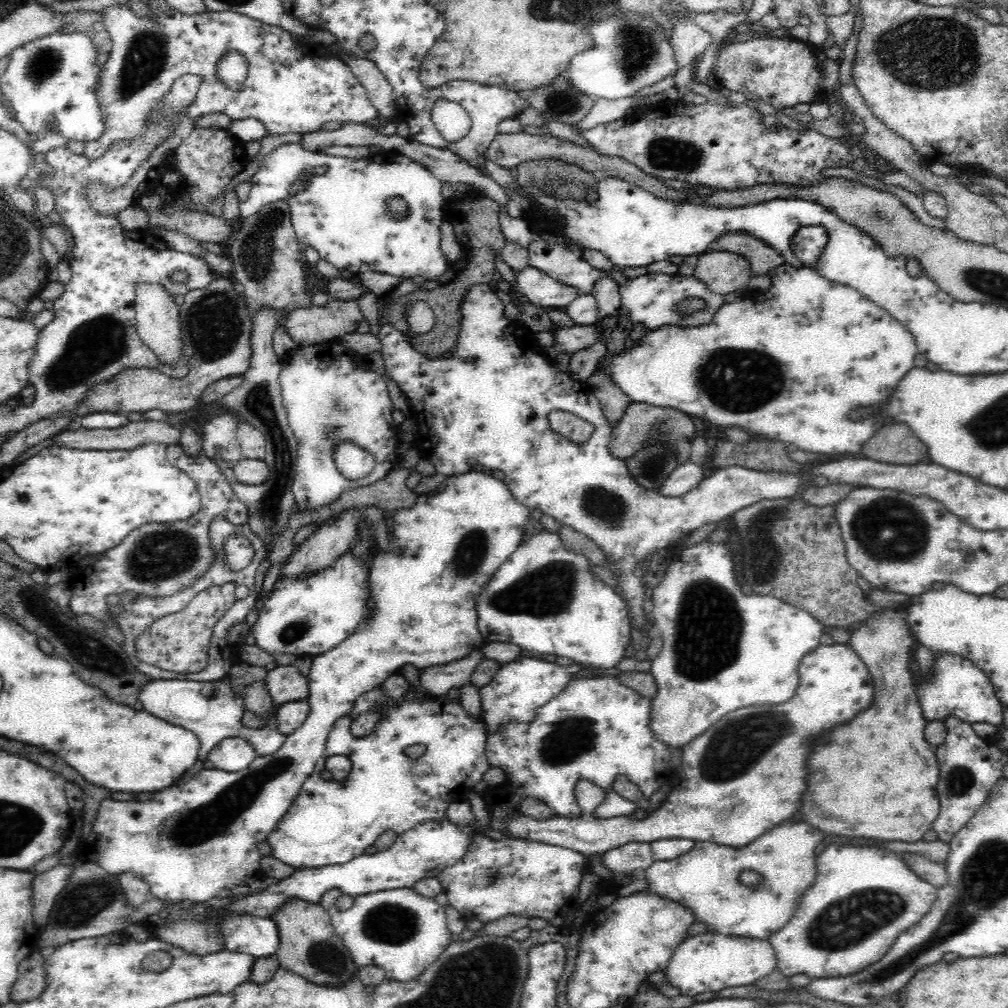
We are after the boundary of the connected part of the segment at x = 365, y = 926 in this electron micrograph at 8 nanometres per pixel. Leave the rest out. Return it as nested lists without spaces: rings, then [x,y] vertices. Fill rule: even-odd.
[[[393,888],[354,896],[354,904],[342,911],[336,906],[341,894],[338,889],[329,890],[319,904],[330,915],[335,933],[346,945],[354,967],[358,969],[376,966],[384,969],[388,980],[414,980],[451,943],[445,908],[430,897],[420,896],[414,889]]]

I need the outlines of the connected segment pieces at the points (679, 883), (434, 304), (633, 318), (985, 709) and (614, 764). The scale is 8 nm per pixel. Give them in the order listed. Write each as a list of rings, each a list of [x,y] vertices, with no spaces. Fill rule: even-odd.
[[[784,821],[783,823],[777,824],[774,828],[770,828],[764,832],[763,835],[760,835],[760,838],[752,840],[750,844],[746,844],[742,847],[729,847],[724,845],[717,845],[711,842],[700,842],[694,841],[694,846],[690,851],[686,852],[682,856],[675,858],[674,860],[669,861],[654,861],[651,867],[647,868],[645,874],[645,882],[647,884],[646,888],[641,890],[646,893],[655,893],[656,896],[666,897],[667,900],[679,902],[679,905],[687,906],[693,913],[695,913],[695,921],[702,922],[707,928],[706,932],[708,933],[719,933],[722,936],[739,936],[739,937],[750,937],[753,939],[760,940],[769,940],[769,936],[775,932],[778,932],[790,919],[793,915],[793,910],[797,907],[798,901],[801,899],[802,893],[813,884],[813,881],[817,877],[817,868],[816,868],[816,846],[824,840],[824,834],[816,828],[812,828],[810,824],[806,822],[790,822]],[[746,871],[756,872],[756,875],[760,875],[760,882],[754,884],[754,886],[744,886],[740,882],[740,875]]]
[[[472,192],[460,199],[452,200],[453,202],[444,201],[443,217],[452,225],[454,236],[467,256],[467,265],[460,271],[456,271],[454,277],[446,284],[440,285],[438,290],[419,295],[419,298],[423,298],[434,311],[435,327],[424,335],[412,336],[410,343],[413,349],[434,358],[442,357],[456,342],[456,336],[461,330],[459,313],[461,296],[470,290],[470,286],[480,284],[490,286],[493,281],[498,281],[495,258],[500,256],[501,250],[508,242],[503,235],[502,223],[500,223],[503,208],[492,199]]]
[[[646,274],[638,276],[620,285],[621,308],[629,312],[630,322],[642,322],[646,330],[654,331],[658,327],[664,326],[685,326],[686,328],[698,327],[712,320],[719,309],[724,304],[724,295],[712,293],[707,290],[707,286],[695,277],[684,277],[678,274]],[[686,300],[699,300],[703,305],[695,312],[690,314],[685,321],[681,318],[678,306]]]
[[[956,656],[938,658],[934,664],[932,682],[920,680],[918,696],[922,702],[926,720],[944,720],[947,716],[956,717],[967,723],[986,722],[995,727],[1003,724],[1003,710],[999,699],[992,692],[991,682],[978,676],[978,668],[972,662]]]
[[[583,676],[571,683],[554,696],[545,706],[537,709],[534,716],[526,721],[510,718],[501,722],[489,735],[485,744],[488,763],[500,768],[505,773],[505,784],[524,785],[522,799],[538,799],[550,807],[556,817],[576,819],[582,816],[574,788],[579,780],[591,780],[604,788],[605,799],[592,813],[597,819],[611,819],[614,816],[633,816],[639,808],[636,802],[618,795],[612,787],[616,776],[624,774],[647,800],[661,788],[662,784],[672,777],[670,760],[672,754],[667,745],[656,740],[650,729],[651,700],[640,696],[634,690],[622,685],[614,676]]]

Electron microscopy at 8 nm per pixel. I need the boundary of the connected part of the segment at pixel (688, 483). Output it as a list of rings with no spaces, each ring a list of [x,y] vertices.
[[[691,460],[685,464],[678,465],[671,475],[657,489],[662,496],[682,496],[690,492],[692,488],[705,477],[703,464],[696,464]]]

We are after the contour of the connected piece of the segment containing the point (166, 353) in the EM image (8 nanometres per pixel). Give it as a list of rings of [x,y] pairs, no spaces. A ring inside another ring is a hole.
[[[141,284],[136,286],[135,317],[137,333],[144,344],[152,349],[161,364],[168,368],[183,363],[183,348],[181,328],[179,325],[180,311],[174,303],[174,297],[163,289],[163,286]]]

